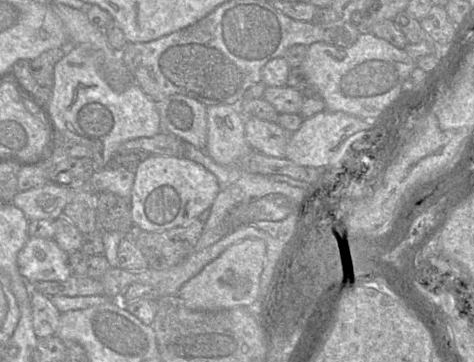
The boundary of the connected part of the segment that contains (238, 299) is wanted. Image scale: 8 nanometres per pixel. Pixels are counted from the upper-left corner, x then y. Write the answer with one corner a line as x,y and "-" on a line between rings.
259,238
237,242
185,282
177,295
192,310
219,311
253,304
260,294
260,276
264,269
266,244

